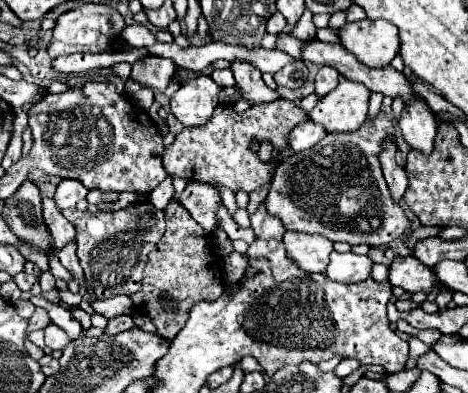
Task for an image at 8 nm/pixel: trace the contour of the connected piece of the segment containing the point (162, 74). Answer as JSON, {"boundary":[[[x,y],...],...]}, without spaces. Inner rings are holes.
{"boundary":[[[146,55],[146,57],[138,59],[138,61],[132,65],[132,75],[130,75],[130,77],[132,77],[134,81],[142,83],[144,87],[164,91],[166,85],[170,83],[170,79],[174,77],[174,71],[176,71],[174,61],[164,59],[164,57]]]}

